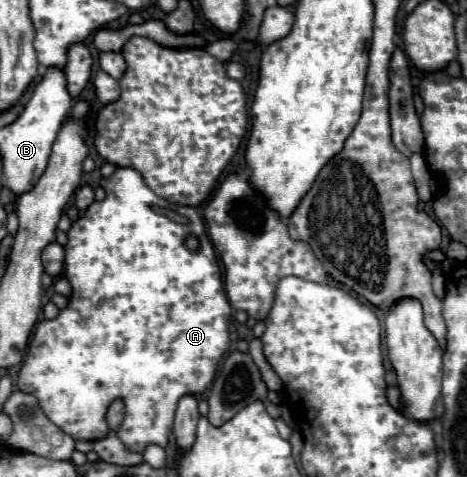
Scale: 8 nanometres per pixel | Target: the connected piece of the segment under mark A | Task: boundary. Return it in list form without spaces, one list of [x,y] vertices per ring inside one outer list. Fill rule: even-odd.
[[[117,168],[113,172],[111,178],[101,180],[101,186],[105,188],[107,198],[101,204],[91,204],[85,214],[81,218],[77,218],[71,226],[71,230],[67,232],[67,244],[65,244],[65,278],[71,284],[71,296],[69,302],[63,310],[59,310],[59,316],[53,320],[41,320],[35,328],[33,340],[29,344],[29,352],[27,358],[19,370],[19,378],[17,378],[17,386],[21,392],[25,394],[33,394],[39,400],[39,406],[43,408],[45,416],[57,424],[65,434],[69,436],[77,436],[75,440],[101,440],[103,436],[99,434],[107,434],[109,426],[105,422],[105,414],[109,404],[115,398],[123,398],[125,402],[125,420],[121,422],[117,436],[123,442],[123,446],[129,452],[143,452],[149,444],[157,444],[161,448],[165,448],[169,444],[169,434],[171,434],[171,426],[173,426],[173,418],[175,418],[175,408],[181,396],[197,396],[203,394],[217,372],[217,364],[223,358],[223,354],[229,348],[229,328],[227,328],[227,320],[231,314],[231,306],[227,300],[227,294],[223,290],[223,282],[221,282],[221,270],[219,270],[219,262],[213,250],[213,244],[205,232],[205,222],[199,216],[199,212],[195,208],[189,206],[177,206],[171,204],[163,198],[159,198],[155,192],[151,192],[151,188],[147,188],[147,184],[143,182],[141,174],[131,170],[131,168]],[[193,234],[199,238],[199,250],[191,252],[185,246],[185,238]]]

